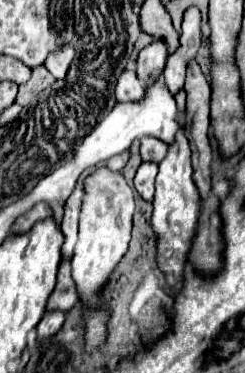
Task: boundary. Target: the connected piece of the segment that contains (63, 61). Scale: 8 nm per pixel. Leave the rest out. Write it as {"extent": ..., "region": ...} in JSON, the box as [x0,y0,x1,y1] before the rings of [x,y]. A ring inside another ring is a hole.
{"extent":[45,47,75,79],"region":[[[61,47],[57,53],[49,55],[49,59],[45,61],[45,67],[53,73],[55,79],[63,79],[69,71],[69,63],[75,59],[75,49],[73,47]]]}

